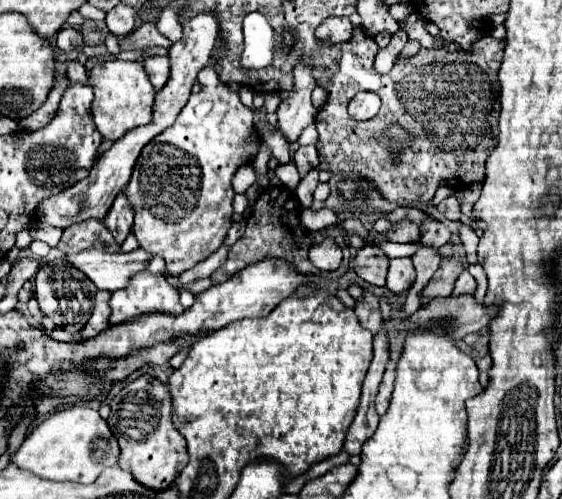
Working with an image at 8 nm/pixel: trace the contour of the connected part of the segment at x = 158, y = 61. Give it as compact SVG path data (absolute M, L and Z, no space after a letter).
M148 56L148 58L144 58L142 64L146 68L146 74L148 74L150 84L154 86L154 90L160 90L170 78L168 56Z

